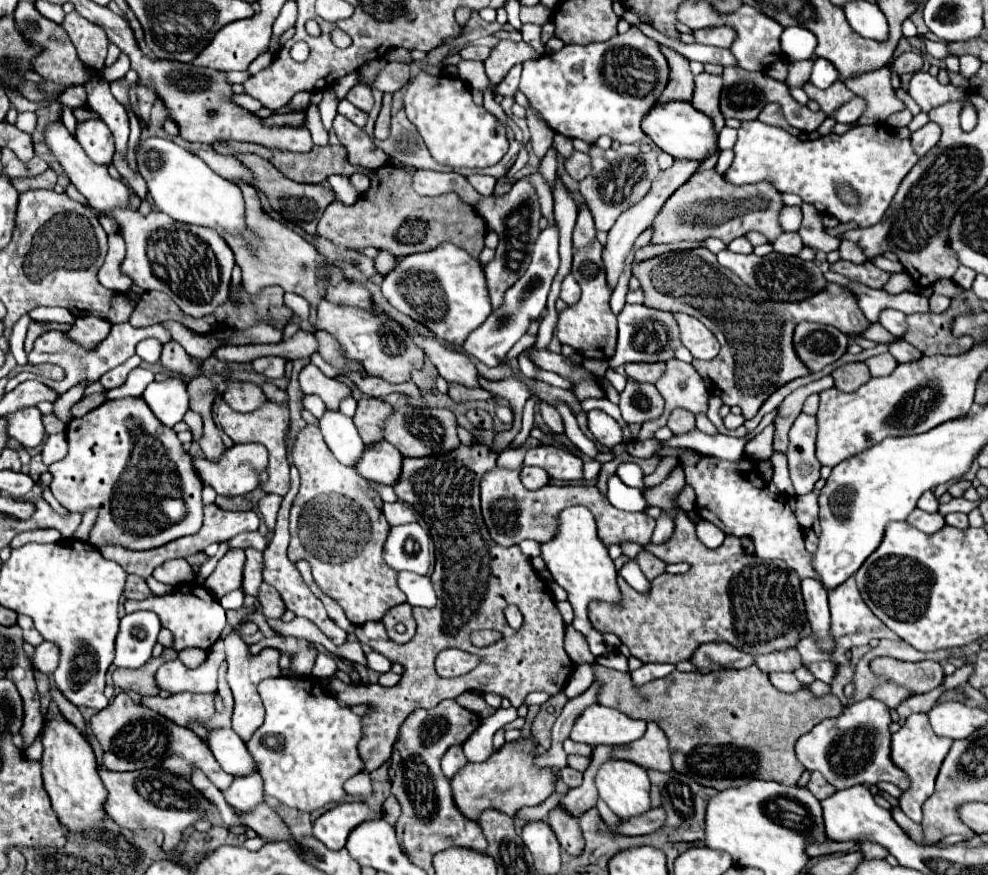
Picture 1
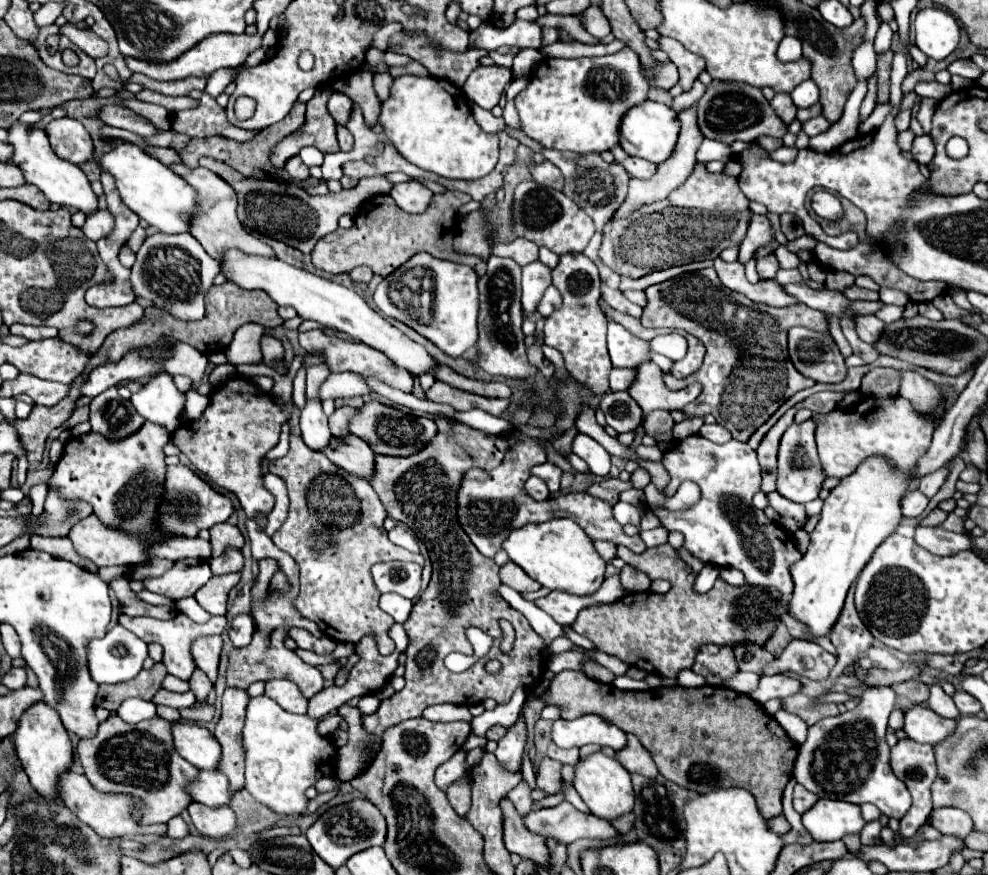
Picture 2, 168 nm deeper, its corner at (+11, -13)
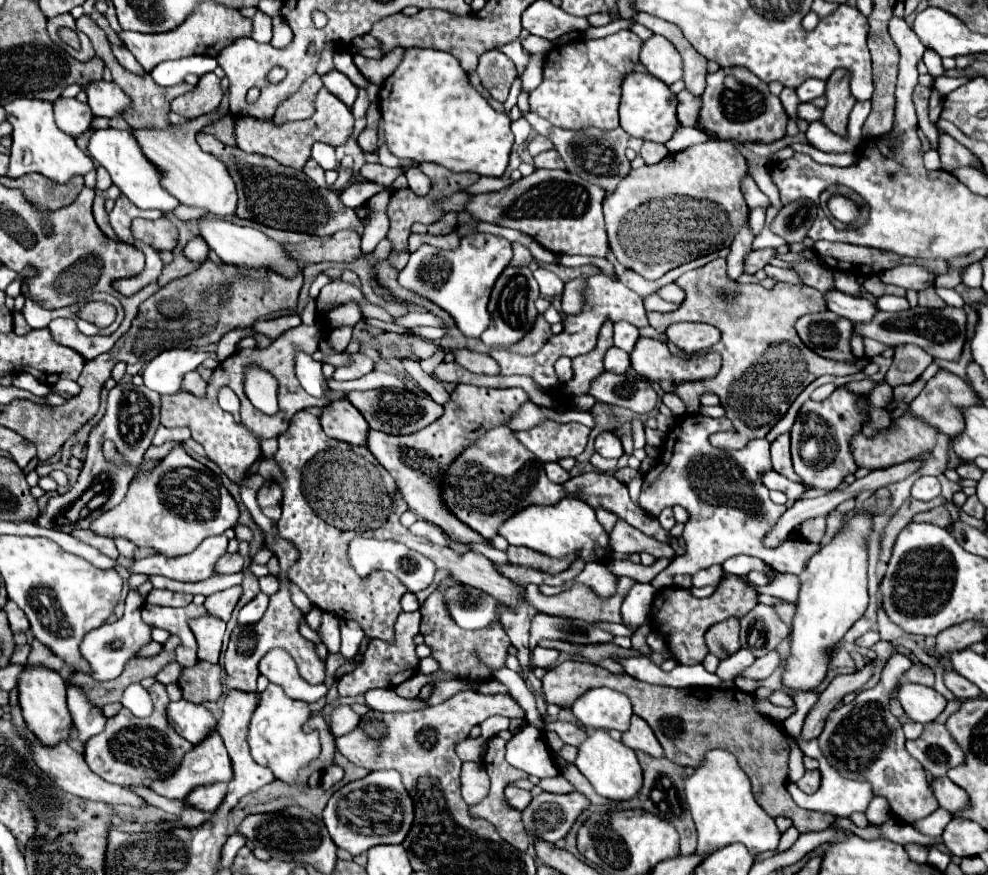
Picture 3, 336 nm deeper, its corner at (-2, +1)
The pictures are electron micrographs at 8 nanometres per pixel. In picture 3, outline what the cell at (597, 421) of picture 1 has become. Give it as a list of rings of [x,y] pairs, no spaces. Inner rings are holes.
[[[602,432],[596,436],[596,442],[594,442],[594,448],[600,456],[604,458],[620,458],[624,454],[622,450],[622,442],[612,434],[612,432]]]

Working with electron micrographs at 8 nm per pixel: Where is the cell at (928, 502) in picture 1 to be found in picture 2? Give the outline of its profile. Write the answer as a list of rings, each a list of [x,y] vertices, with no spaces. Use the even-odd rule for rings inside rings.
[[[917,490],[917,492],[911,492],[911,494],[905,496],[905,500],[901,502],[903,516],[907,516],[907,518],[917,518],[917,516],[925,510],[927,502],[929,502],[929,498],[923,496],[919,490]]]

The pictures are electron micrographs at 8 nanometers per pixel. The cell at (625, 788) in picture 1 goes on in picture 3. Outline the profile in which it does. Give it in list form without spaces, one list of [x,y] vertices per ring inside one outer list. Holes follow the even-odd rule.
[[[594,730],[588,738],[578,746],[576,762],[578,770],[590,780],[594,790],[610,800],[628,800],[638,794],[642,788],[642,768],[638,766],[636,752],[622,742],[616,742],[606,730]]]

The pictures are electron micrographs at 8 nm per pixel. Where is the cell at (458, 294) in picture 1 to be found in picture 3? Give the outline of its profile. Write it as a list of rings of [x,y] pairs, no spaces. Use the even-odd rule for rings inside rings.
[[[472,232],[460,240],[460,246],[456,250],[420,246],[420,250],[410,254],[410,260],[400,272],[398,280],[404,288],[414,290],[444,308],[456,320],[464,336],[480,338],[480,334],[488,328],[490,320],[486,310],[490,290],[510,260],[512,244],[506,238]]]

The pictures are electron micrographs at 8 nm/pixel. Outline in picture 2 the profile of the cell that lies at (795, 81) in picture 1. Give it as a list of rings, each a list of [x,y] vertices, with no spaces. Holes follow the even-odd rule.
[[[787,92],[775,94],[775,98],[771,100],[771,106],[781,116],[781,120],[785,120],[785,124],[789,124],[795,118],[797,108],[795,108],[795,104],[793,104],[793,100],[791,100],[791,96]]]

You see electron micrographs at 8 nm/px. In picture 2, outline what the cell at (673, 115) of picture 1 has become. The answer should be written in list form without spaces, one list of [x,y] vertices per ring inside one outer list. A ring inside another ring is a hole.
[[[647,100],[645,104],[639,104],[635,108],[631,108],[625,118],[621,120],[621,146],[627,150],[629,156],[639,156],[639,158],[645,158],[649,162],[655,162],[655,164],[661,164],[665,162],[667,158],[671,158],[673,154],[673,148],[677,146],[677,138],[679,138],[679,130],[681,130],[681,124],[677,120],[677,114],[661,104],[661,102],[651,102]]]

